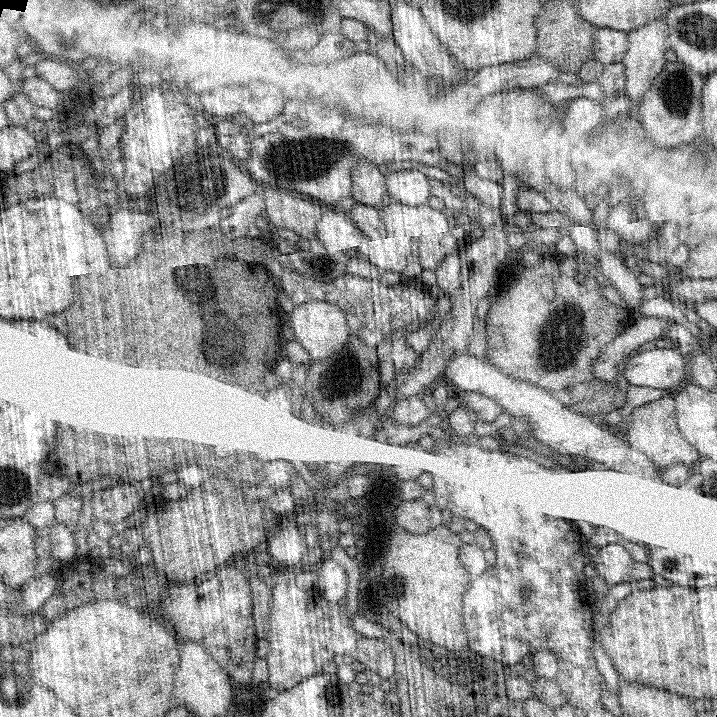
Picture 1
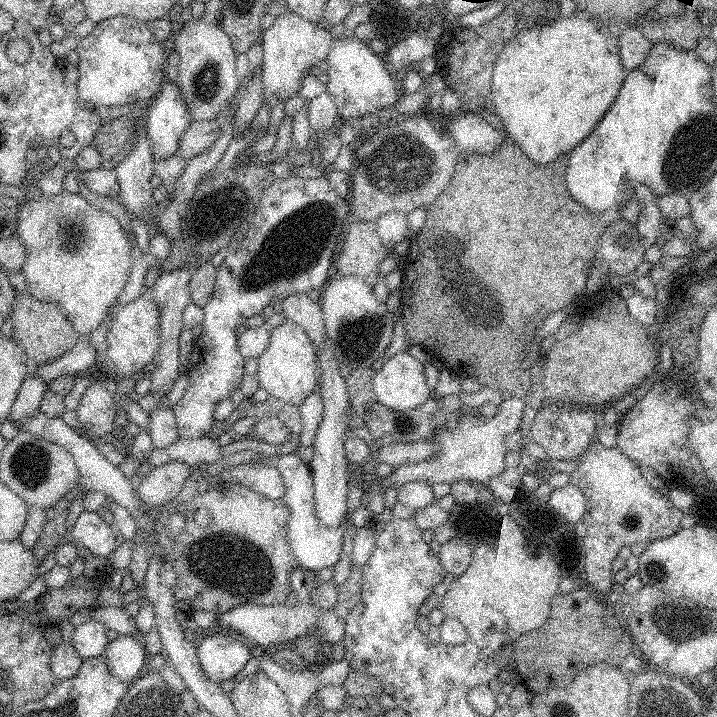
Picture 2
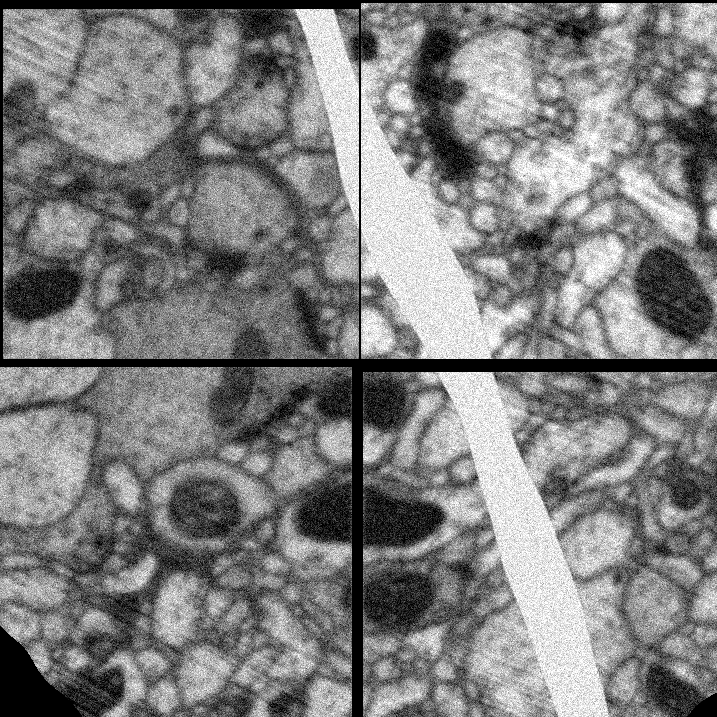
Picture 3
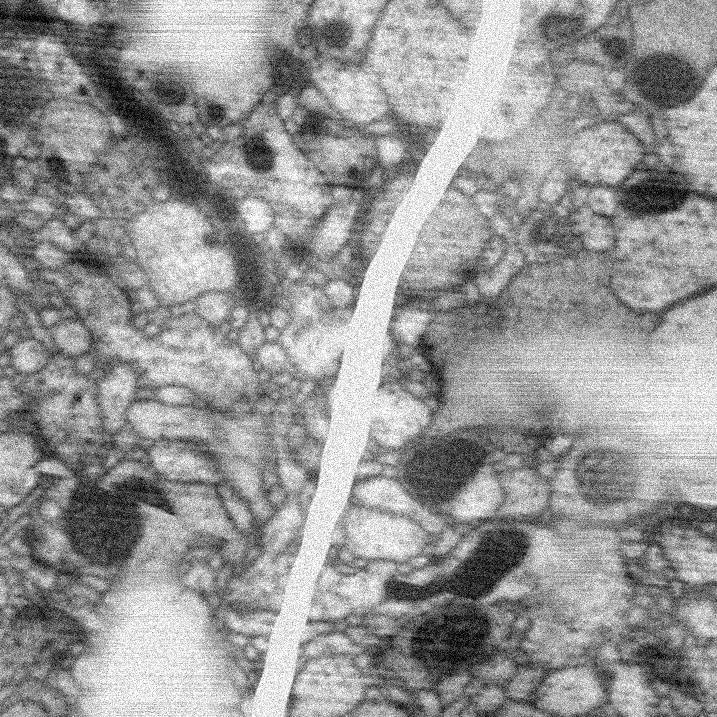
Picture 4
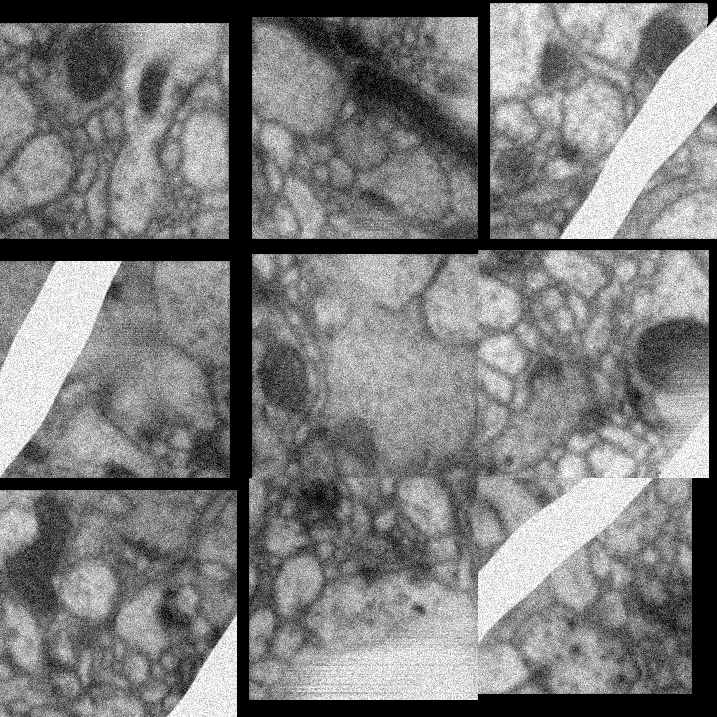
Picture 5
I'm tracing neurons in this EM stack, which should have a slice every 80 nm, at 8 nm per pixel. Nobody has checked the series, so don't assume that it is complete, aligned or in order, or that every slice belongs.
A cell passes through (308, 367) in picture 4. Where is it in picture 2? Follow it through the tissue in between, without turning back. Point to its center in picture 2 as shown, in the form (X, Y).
(474, 451)

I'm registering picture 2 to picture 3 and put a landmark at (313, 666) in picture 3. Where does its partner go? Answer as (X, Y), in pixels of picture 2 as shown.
(206, 121)

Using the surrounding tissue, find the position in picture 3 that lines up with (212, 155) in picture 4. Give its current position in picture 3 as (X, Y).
(406, 28)

